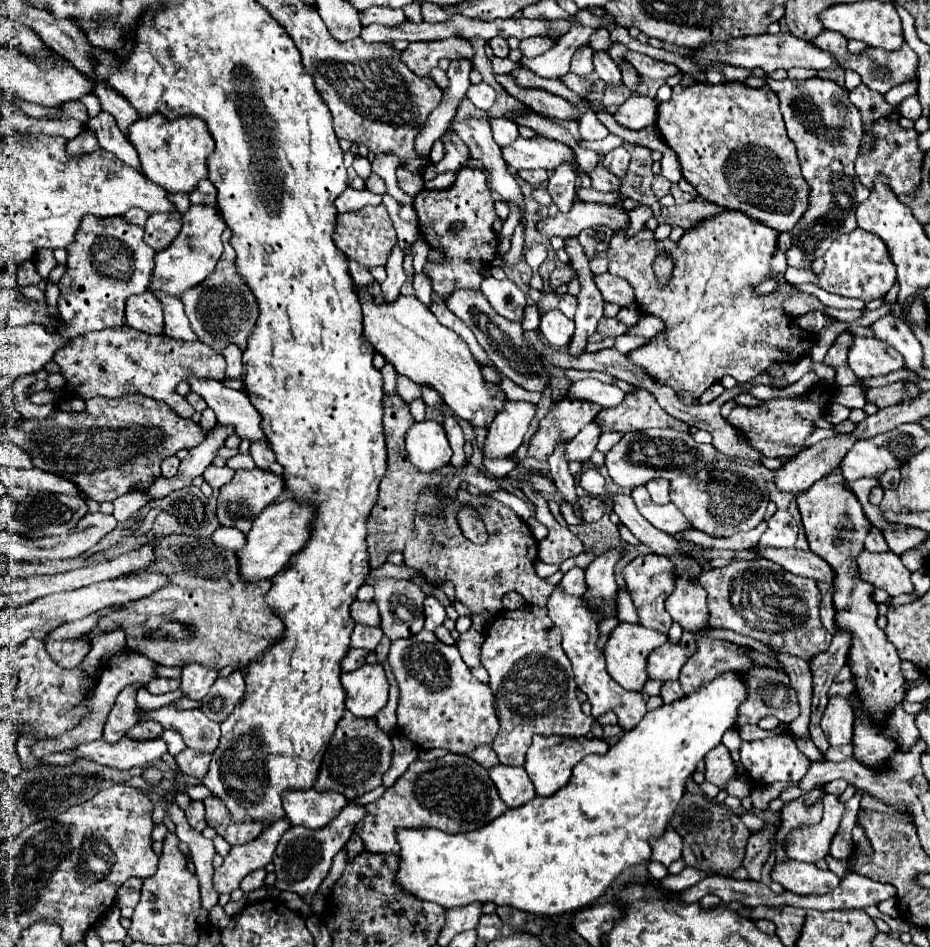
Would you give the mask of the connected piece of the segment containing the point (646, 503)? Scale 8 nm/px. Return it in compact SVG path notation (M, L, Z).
M639 486L637 490L633 490L631 496L633 496L641 516L647 518L655 528L665 530L669 534L677 534L685 528L691 528L689 522L685 522L685 516L675 508L675 504L667 504L667 506L655 504L645 486Z

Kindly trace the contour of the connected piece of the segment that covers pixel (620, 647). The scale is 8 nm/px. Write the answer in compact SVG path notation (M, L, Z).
M619 622L615 626L615 630L609 634L609 640L605 644L605 658L607 658L607 672L611 674L611 678L621 684L625 690L635 690L641 692L643 684L649 680L647 670L645 670L645 662L651 650L655 650L657 646L665 644L667 636L657 632L657 630L649 630L643 628L641 624L629 624L629 622Z

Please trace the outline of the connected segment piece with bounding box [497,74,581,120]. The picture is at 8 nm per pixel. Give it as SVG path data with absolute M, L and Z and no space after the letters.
M501 74L497 76L497 80L503 84L503 88L519 98L521 102L525 102L529 108L533 108L535 112L543 114L543 116L549 116L549 118L555 118L555 120L579 120L581 112L565 102L563 98L557 98L549 92L543 92L543 90L525 90L525 88L519 88L507 74Z

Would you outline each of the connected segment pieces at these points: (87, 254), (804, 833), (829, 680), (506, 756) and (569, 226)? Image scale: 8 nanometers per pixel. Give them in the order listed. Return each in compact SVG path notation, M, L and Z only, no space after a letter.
M83 218L81 226L77 230L77 238L73 246L67 246L67 270L63 278L59 280L59 290L61 296L57 300L59 306L59 316L65 322L61 326L59 334L65 334L69 338L87 334L91 330L103 330L103 328L113 328L113 326L123 326L125 324L125 300L133 294L139 294L149 288L149 278L153 272L153 256L155 252L145 246L143 242L143 226L133 226L125 218Z
M827 794L823 800L823 820L809 830L795 830L789 838L789 856L797 862L817 862L829 854L829 844L841 826L845 814L845 802L839 796Z
M841 630L833 636L833 642L829 646L829 650L825 654L819 654L817 658L813 658L811 666L811 674L813 674L813 714L811 714L811 740L813 744L825 754L825 750L829 748L829 742L819 726L823 710L827 706L827 690L831 688L831 684L835 682L835 676L839 674L839 670L847 664L847 656L851 650L851 642L853 636L847 630Z
M523 604L517 610L497 612L481 646L481 664L489 672L489 686L495 694L501 724L493 742L501 764L523 766L535 734L581 738L597 722L597 718L585 716L581 710L571 662L561 648L561 632L553 626L545 606Z
M577 200L573 204L573 210L569 214L557 214L553 218L547 218L545 222L539 222L539 230L547 236L569 236L575 234L579 236L581 230L591 228L591 226L609 226L609 228L619 228L619 226L627 226L627 218L621 210L617 210L615 206L603 206L603 204L589 204L589 202L581 202Z

